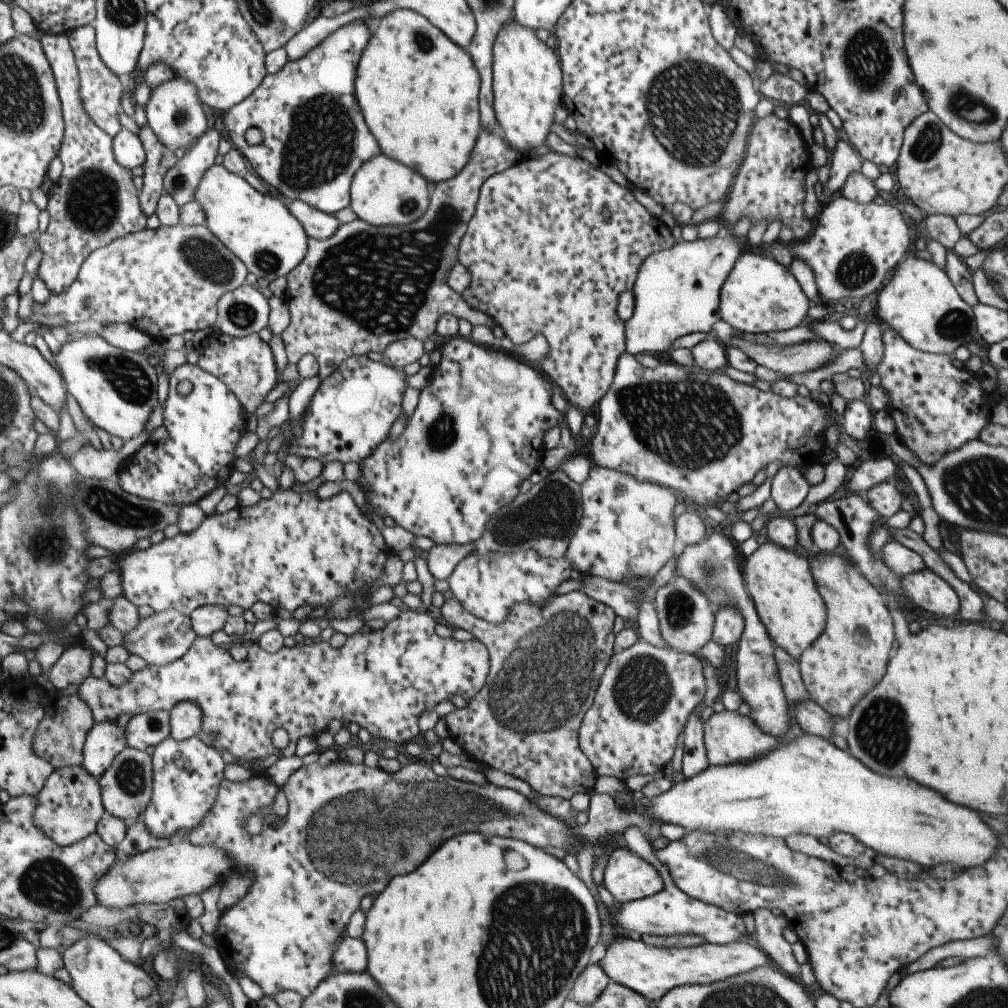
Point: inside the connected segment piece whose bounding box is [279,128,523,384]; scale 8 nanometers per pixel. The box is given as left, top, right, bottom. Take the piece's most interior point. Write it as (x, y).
(357, 291)

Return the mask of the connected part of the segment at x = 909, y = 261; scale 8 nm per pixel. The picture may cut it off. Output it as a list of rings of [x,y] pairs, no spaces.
[[[911,246],[876,292],[873,310],[879,322],[890,326],[909,346],[929,354],[945,354],[952,358],[955,348],[967,346],[969,342],[975,342],[981,350],[988,348],[988,344],[977,334],[972,307],[967,306],[957,296],[949,277],[941,268],[935,266],[931,261],[917,258],[915,251],[917,251],[916,246]]]

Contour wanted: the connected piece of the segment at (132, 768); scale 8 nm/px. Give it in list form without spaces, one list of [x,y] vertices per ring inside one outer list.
[[[131,747],[123,748],[111,761],[109,768],[98,778],[104,812],[119,820],[140,817],[151,798],[151,779],[150,755]]]

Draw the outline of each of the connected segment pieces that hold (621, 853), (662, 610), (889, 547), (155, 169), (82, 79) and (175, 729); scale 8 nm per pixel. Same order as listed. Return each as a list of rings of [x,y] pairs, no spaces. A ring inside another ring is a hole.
[[[612,848],[603,869],[602,885],[616,904],[653,896],[663,890],[663,870],[633,856],[625,848]]]
[[[673,576],[665,586],[657,588],[651,601],[659,623],[661,638],[670,649],[685,654],[696,655],[699,650],[711,640],[711,628],[713,628],[714,610],[709,600],[693,588],[687,578]]]
[[[890,540],[882,546],[880,551],[885,566],[895,576],[921,572],[923,568],[926,568],[923,557],[900,542]]]
[[[147,124],[137,128],[137,138],[144,150],[144,161],[141,165],[142,187],[139,190],[138,203],[143,216],[148,218],[154,213],[159,196],[164,193],[163,176],[176,163],[179,154],[165,148]]]
[[[85,24],[85,26],[75,28],[65,36],[77,67],[81,106],[83,106],[85,114],[89,116],[89,120],[92,120],[93,124],[97,125],[97,128],[101,128],[107,136],[115,136],[122,129],[121,124],[119,124],[119,118],[117,118],[117,112],[120,110],[121,96],[127,89],[123,88],[123,84],[119,82],[117,76],[101,62],[101,58],[99,58],[95,50],[92,24]]]
[[[180,702],[169,710],[169,737],[182,741],[196,736],[201,728],[201,710],[193,702]]]

